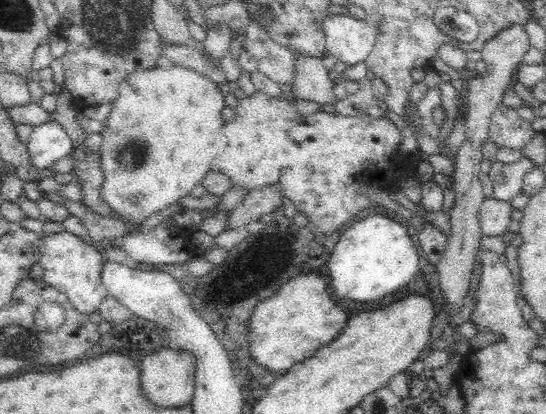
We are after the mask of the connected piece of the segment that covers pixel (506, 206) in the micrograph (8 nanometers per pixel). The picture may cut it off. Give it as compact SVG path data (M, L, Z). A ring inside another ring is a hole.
M486 198L478 214L482 236L504 236L512 222L512 211L514 208L510 202Z

